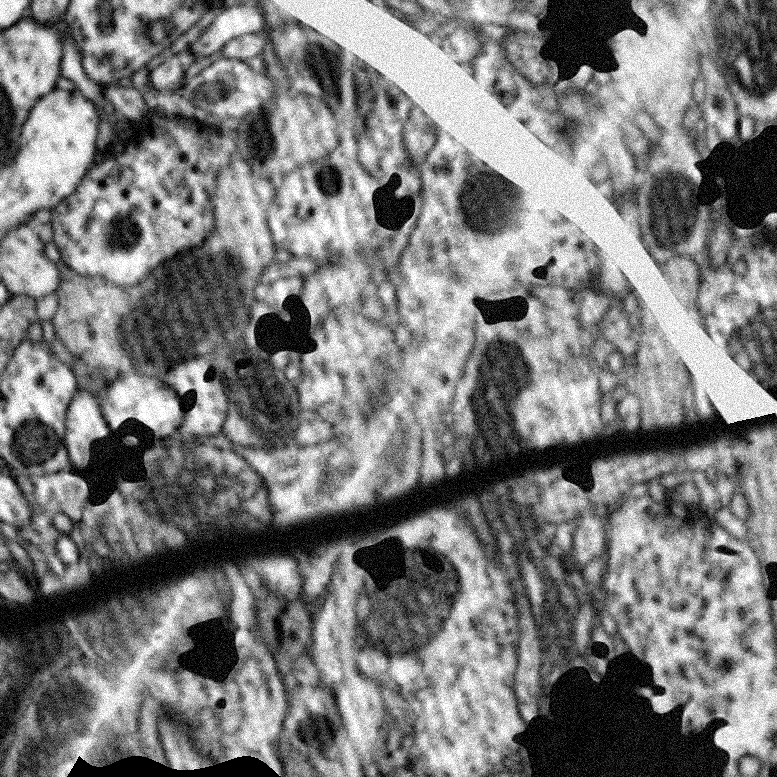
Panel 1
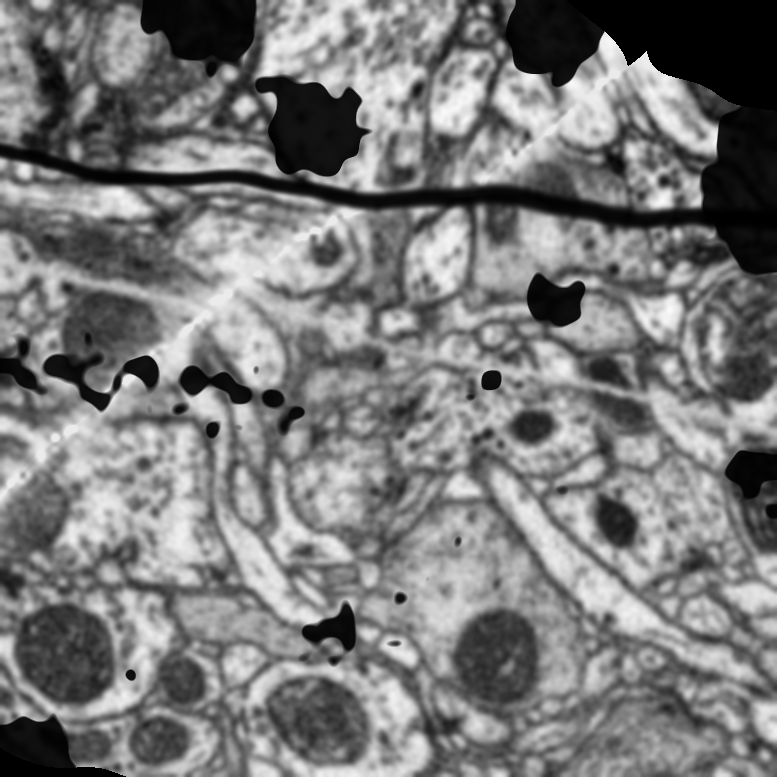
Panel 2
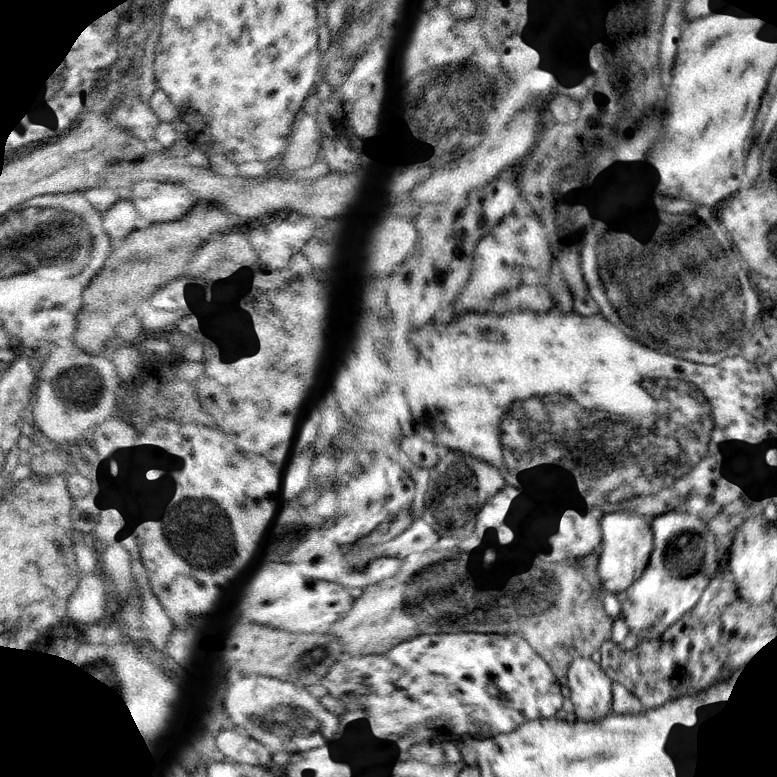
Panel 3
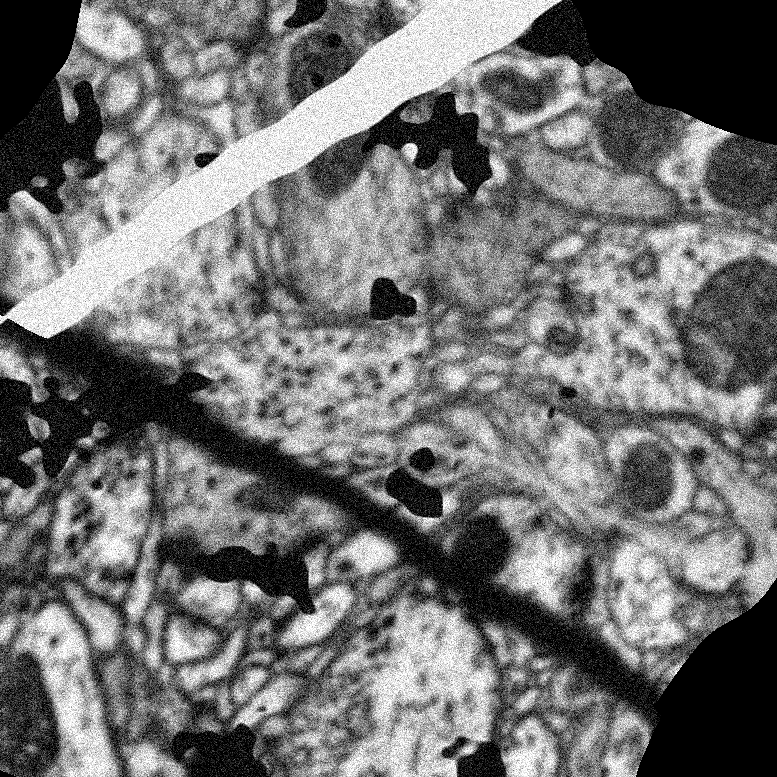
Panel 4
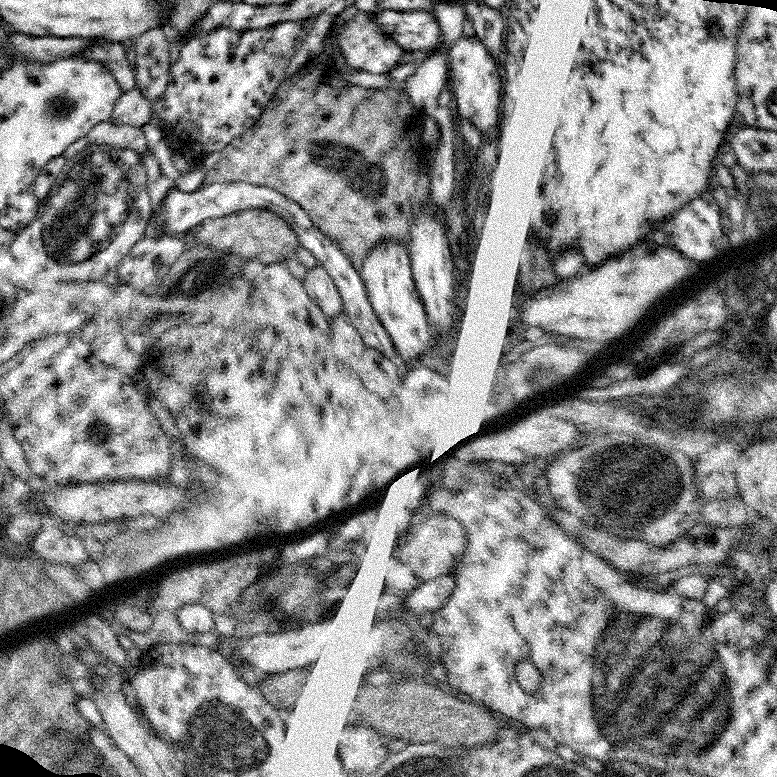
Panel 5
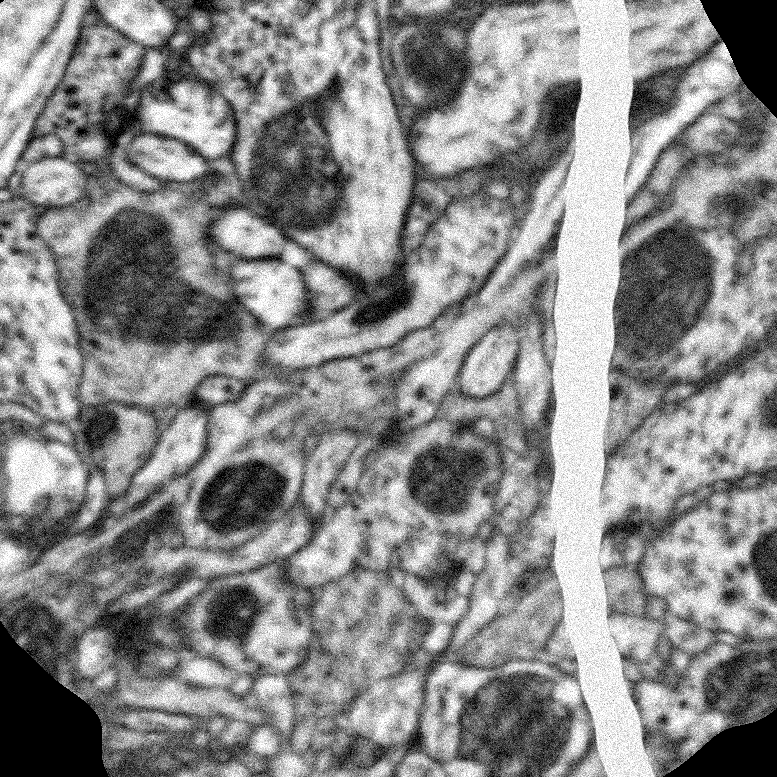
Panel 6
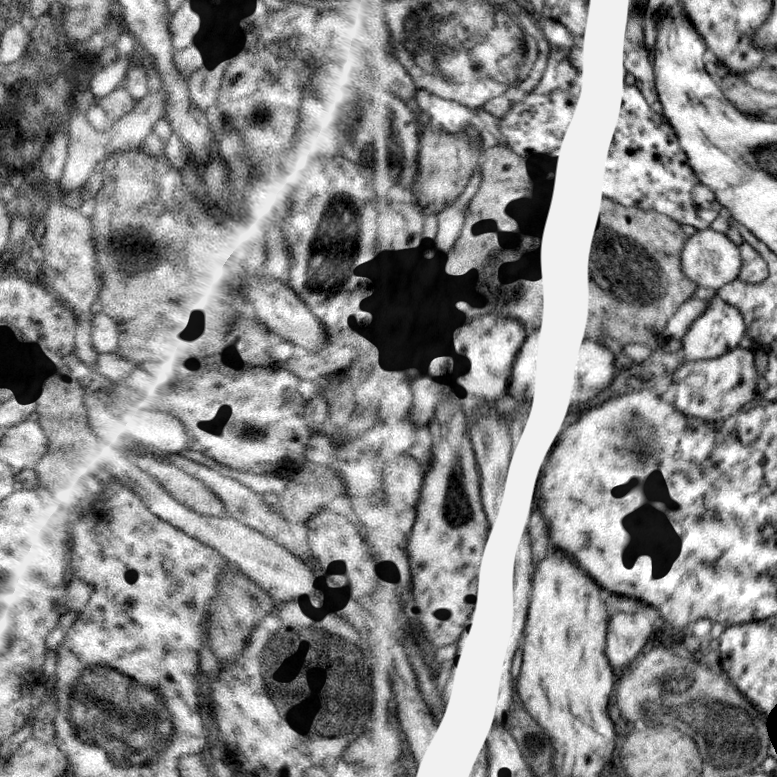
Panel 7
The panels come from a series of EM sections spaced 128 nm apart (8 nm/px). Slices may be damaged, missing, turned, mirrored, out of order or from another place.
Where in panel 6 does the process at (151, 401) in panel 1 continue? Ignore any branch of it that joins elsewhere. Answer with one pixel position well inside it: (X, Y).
(251, 236)

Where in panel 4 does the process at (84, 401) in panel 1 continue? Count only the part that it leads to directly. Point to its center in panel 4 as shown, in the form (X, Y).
(185, 640)

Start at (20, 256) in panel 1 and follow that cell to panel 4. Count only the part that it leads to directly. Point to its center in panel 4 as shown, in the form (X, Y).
(217, 596)

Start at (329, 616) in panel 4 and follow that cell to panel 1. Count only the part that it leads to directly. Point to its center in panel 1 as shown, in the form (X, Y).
(28, 422)

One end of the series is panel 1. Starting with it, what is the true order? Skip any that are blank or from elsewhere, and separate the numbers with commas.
1, 3, 6, 7, 2, 5, 4

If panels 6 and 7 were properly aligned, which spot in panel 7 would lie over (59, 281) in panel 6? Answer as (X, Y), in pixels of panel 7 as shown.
(622, 206)

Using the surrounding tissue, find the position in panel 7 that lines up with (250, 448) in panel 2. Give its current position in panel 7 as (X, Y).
(256, 514)

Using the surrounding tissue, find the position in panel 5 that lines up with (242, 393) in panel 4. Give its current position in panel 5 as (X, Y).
(228, 360)

